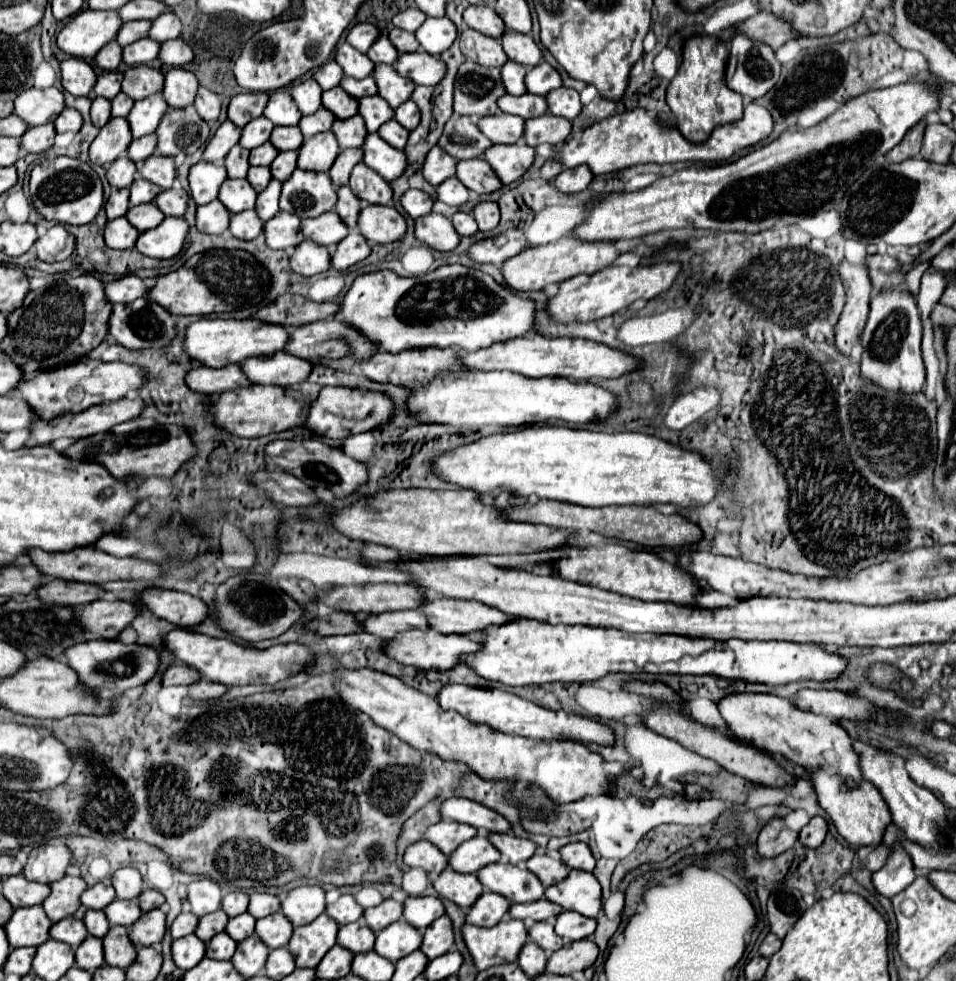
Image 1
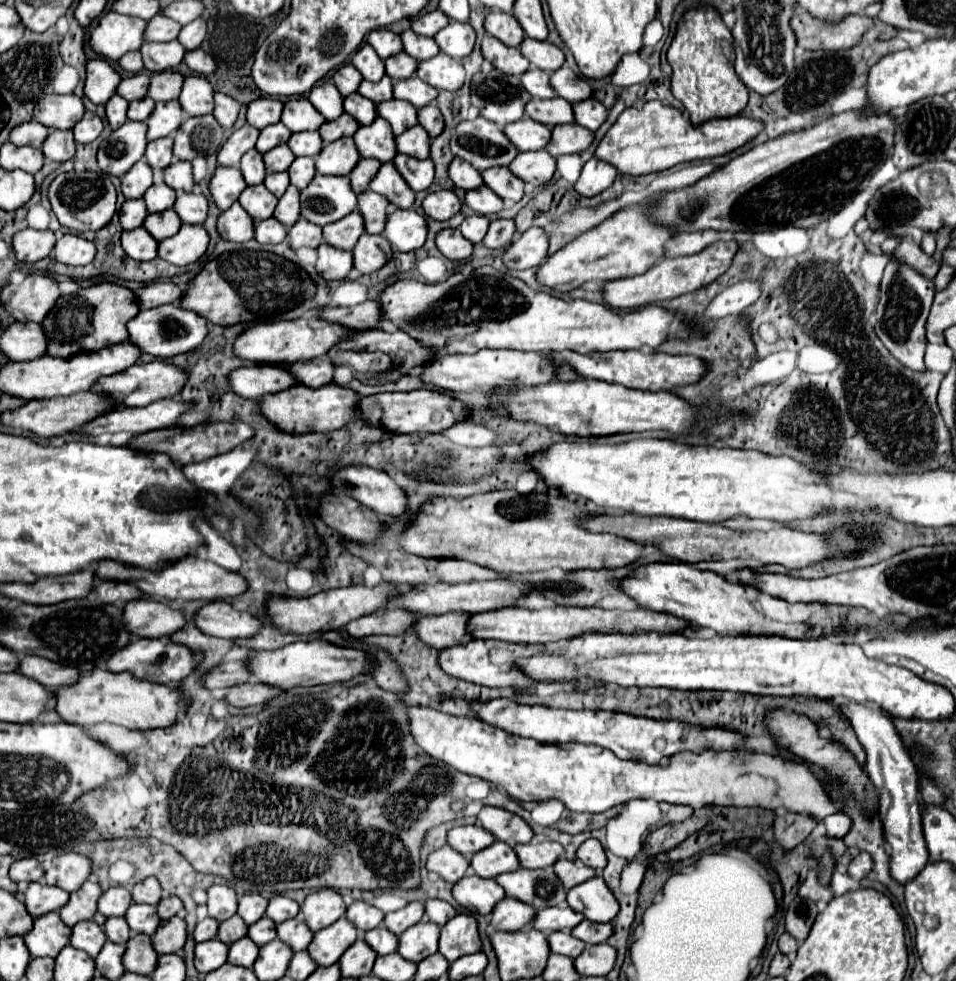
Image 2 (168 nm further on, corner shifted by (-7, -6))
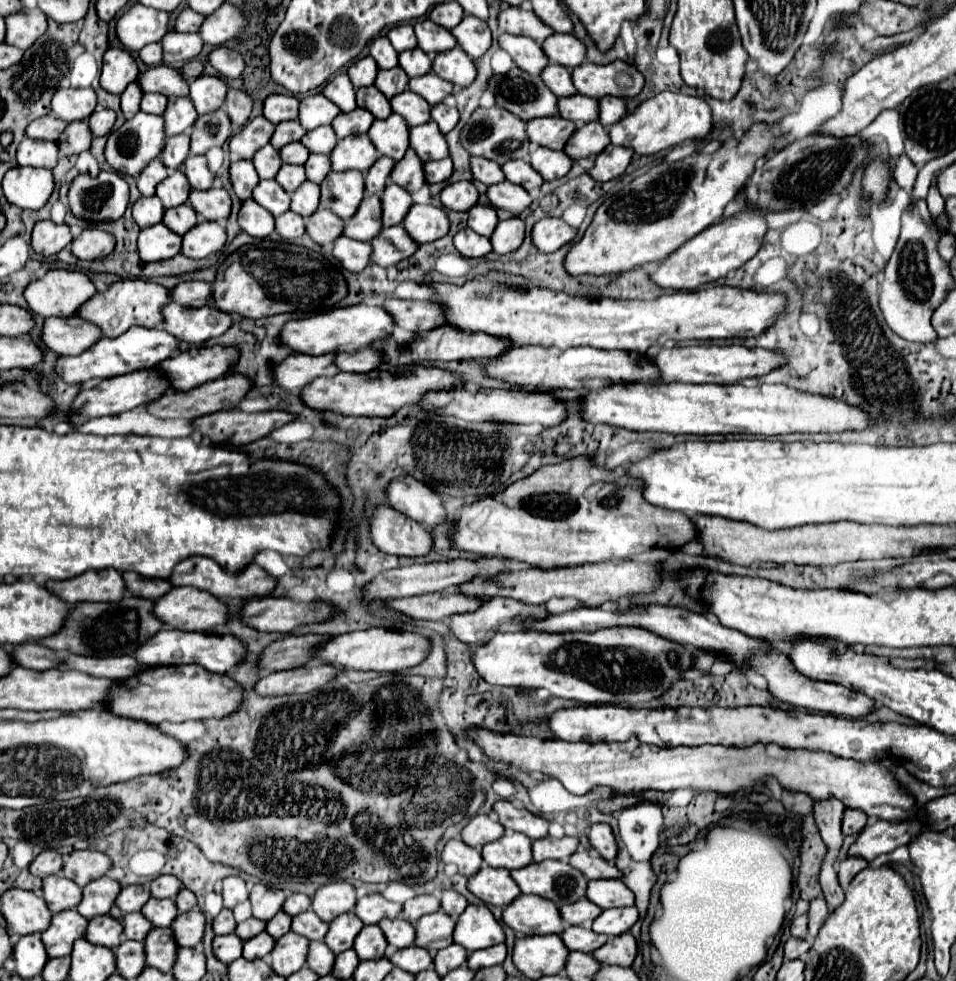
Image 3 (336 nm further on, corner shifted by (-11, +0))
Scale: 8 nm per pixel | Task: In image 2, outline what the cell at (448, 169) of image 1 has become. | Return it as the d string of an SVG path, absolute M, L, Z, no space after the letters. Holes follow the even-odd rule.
M455 157L449 165L449 179L453 181L455 187L461 187L461 189L475 189L483 185L481 173L477 169L471 169L471 165L467 165L467 161L459 157Z

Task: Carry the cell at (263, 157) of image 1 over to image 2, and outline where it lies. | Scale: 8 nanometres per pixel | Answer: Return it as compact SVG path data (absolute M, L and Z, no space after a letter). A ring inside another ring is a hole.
M279 145L271 151L267 151L263 155L263 161L265 161L265 167L267 167L267 173L275 173L275 171L287 171L289 165L293 163L295 155L291 153L291 149L287 145Z

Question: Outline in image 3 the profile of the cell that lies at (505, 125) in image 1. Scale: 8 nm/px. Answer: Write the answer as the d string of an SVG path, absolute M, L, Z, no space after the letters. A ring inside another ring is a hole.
M559 115L555 117L539 117L527 121L527 135L533 145L543 145L549 149L563 151L569 137L575 133L577 125L573 121L567 121Z

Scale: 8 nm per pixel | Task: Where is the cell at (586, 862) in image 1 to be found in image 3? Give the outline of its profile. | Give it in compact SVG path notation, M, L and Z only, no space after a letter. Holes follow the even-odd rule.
M595 823L591 825L589 831L589 841L593 845L593 849L597 849L601 853L603 859L613 861L617 855L617 843L615 843L615 835L609 823Z

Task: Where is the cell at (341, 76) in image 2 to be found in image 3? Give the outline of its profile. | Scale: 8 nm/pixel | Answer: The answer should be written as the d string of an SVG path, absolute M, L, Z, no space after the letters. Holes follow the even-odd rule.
M371 55L355 61L355 63L349 67L351 83L353 83L357 89L359 89L359 87L369 87L369 85L373 85L377 73L379 73L377 61L371 59Z

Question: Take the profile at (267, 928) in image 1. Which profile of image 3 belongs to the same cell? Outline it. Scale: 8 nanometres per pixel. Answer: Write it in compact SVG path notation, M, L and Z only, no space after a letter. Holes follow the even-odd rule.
M313 909L301 913L301 915L295 915L293 917L293 925L291 925L291 931L315 941L315 939L323 939L329 931L329 923L321 921Z

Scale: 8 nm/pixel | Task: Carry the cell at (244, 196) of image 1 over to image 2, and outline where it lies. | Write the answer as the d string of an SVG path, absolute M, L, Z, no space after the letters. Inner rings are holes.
M251 185L247 187L241 195L239 195L239 203L241 207L255 219L269 219L275 211L277 199L267 191L265 185Z

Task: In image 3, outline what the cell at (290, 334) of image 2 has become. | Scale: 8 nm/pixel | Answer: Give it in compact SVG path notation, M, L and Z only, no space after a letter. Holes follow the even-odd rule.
M337 307L327 313L311 315L299 321L289 321L281 331L281 341L293 347L295 353L305 355L327 355L327 353L341 353L341 351L357 351L369 347L377 341L385 341L393 333L395 321L383 307Z

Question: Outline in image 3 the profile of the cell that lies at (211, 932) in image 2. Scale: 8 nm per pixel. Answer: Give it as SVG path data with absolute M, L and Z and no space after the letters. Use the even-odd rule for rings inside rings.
M223 909L213 921L215 935L229 935L229 933L235 931L235 927L237 927L237 921L235 921L231 909Z

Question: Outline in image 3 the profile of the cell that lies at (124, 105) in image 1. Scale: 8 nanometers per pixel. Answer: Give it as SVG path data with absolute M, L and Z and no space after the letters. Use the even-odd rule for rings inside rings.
M145 93L141 101L141 111L151 113L151 115L163 115L167 107L167 97L159 93Z

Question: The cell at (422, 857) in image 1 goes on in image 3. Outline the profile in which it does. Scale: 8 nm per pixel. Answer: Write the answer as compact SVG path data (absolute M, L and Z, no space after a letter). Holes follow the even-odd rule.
M451 839L445 845L445 849L441 853L441 859L445 863L455 863L459 867L459 873L465 875L465 877L473 877L481 869L481 865L483 865L481 851L471 849L461 839Z

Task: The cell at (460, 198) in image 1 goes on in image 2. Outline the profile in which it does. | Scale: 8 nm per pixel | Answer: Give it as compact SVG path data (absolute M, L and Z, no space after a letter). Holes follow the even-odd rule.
M485 185L469 189L463 197L463 203L467 209L475 211L477 215L493 215L503 209L503 201L495 197L495 193L491 193L491 189L487 189Z

